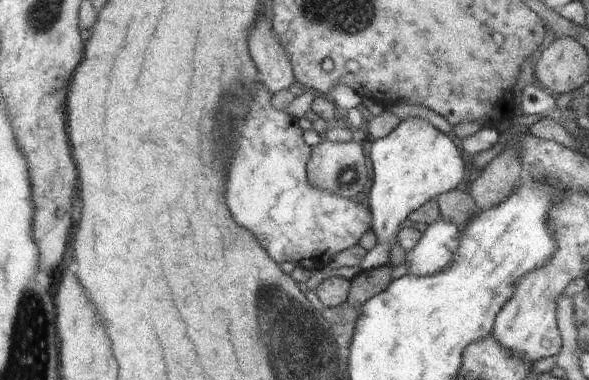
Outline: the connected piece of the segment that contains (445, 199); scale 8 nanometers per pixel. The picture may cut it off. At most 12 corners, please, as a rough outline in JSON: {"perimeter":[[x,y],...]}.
{"perimeter":[[455,189],[435,199],[441,220],[458,228],[479,213],[471,193]]}

